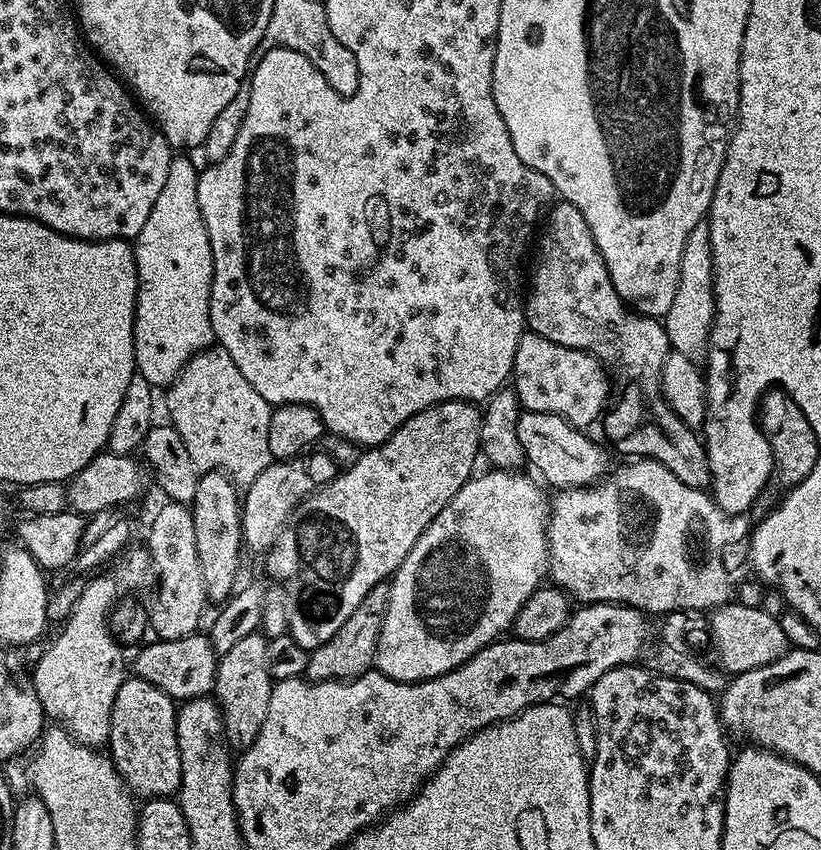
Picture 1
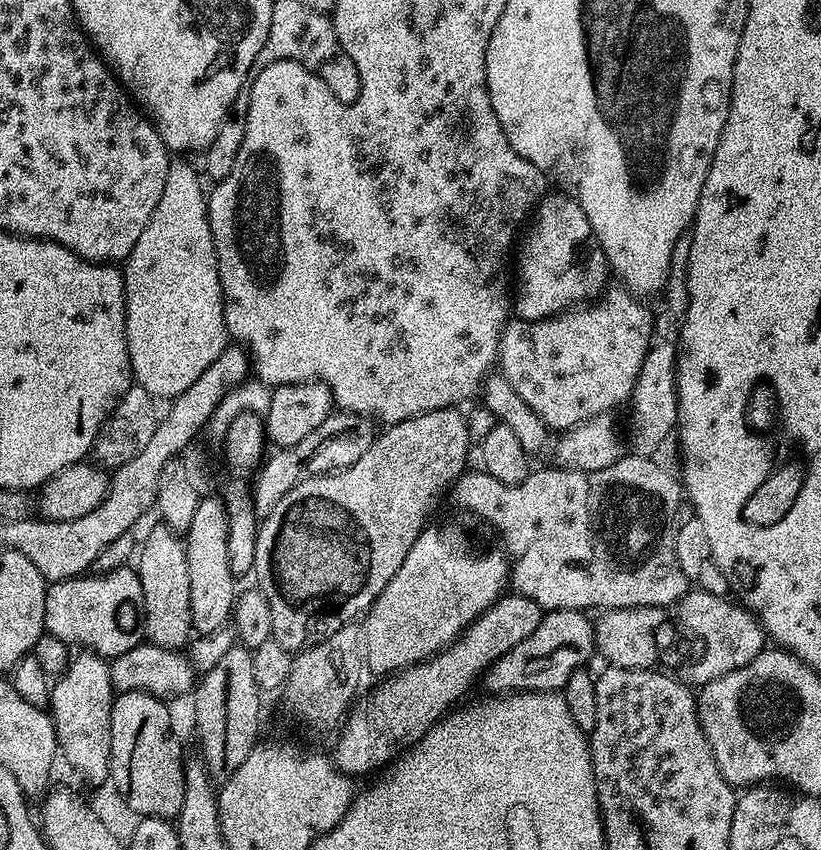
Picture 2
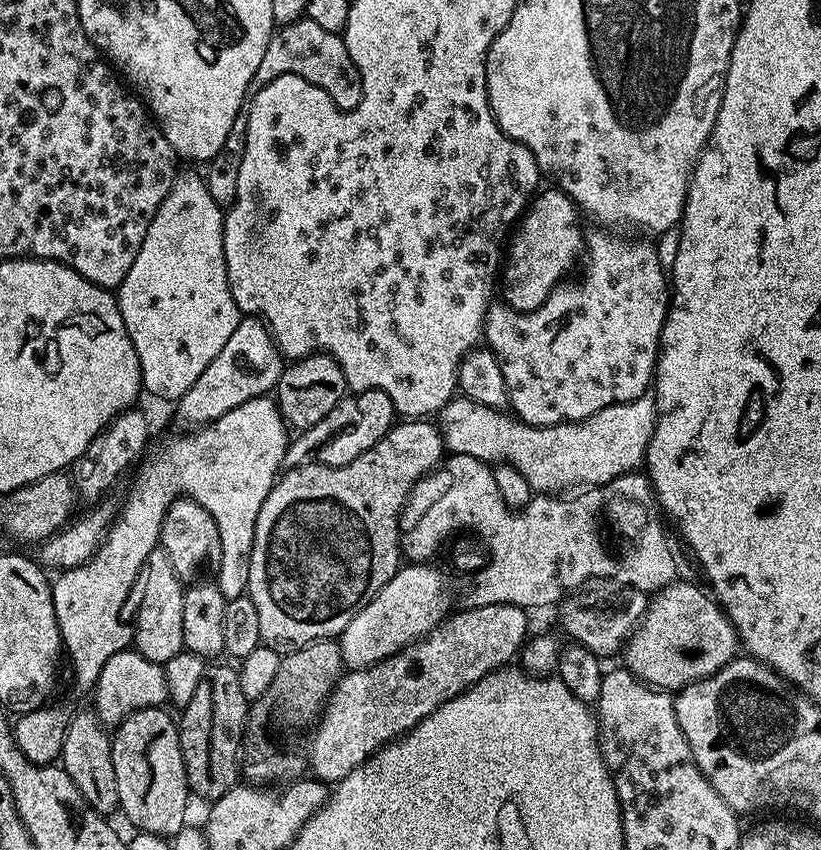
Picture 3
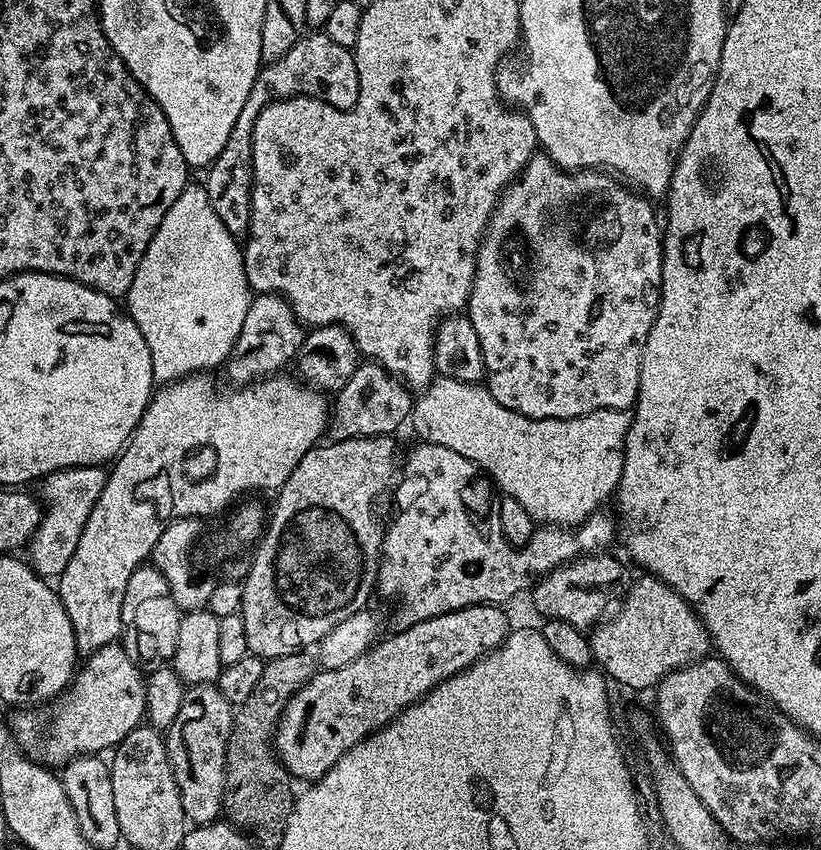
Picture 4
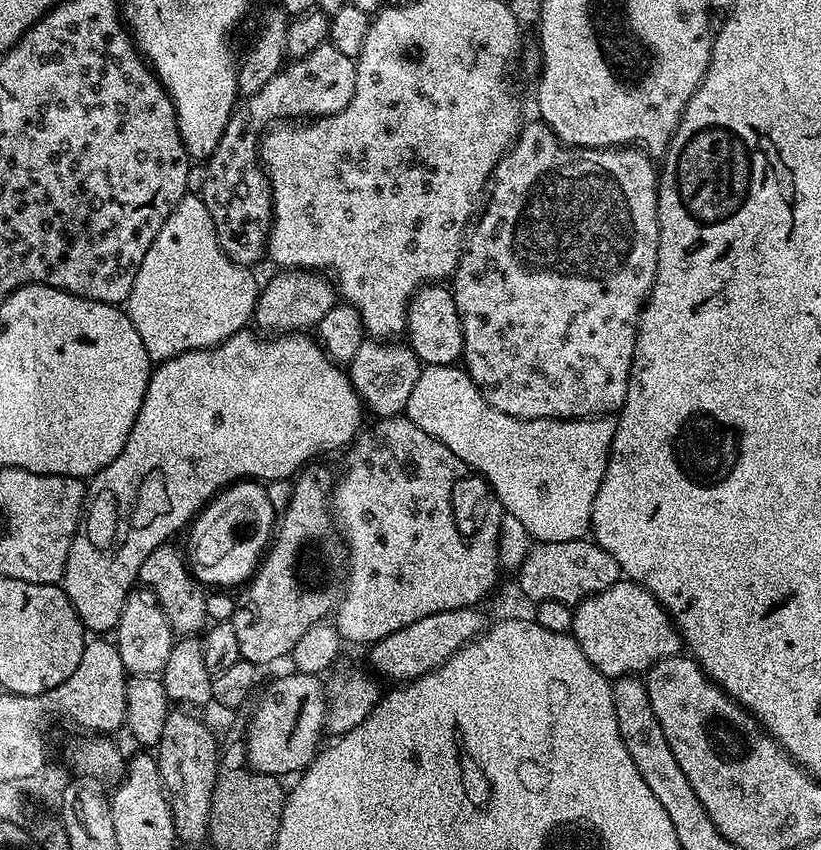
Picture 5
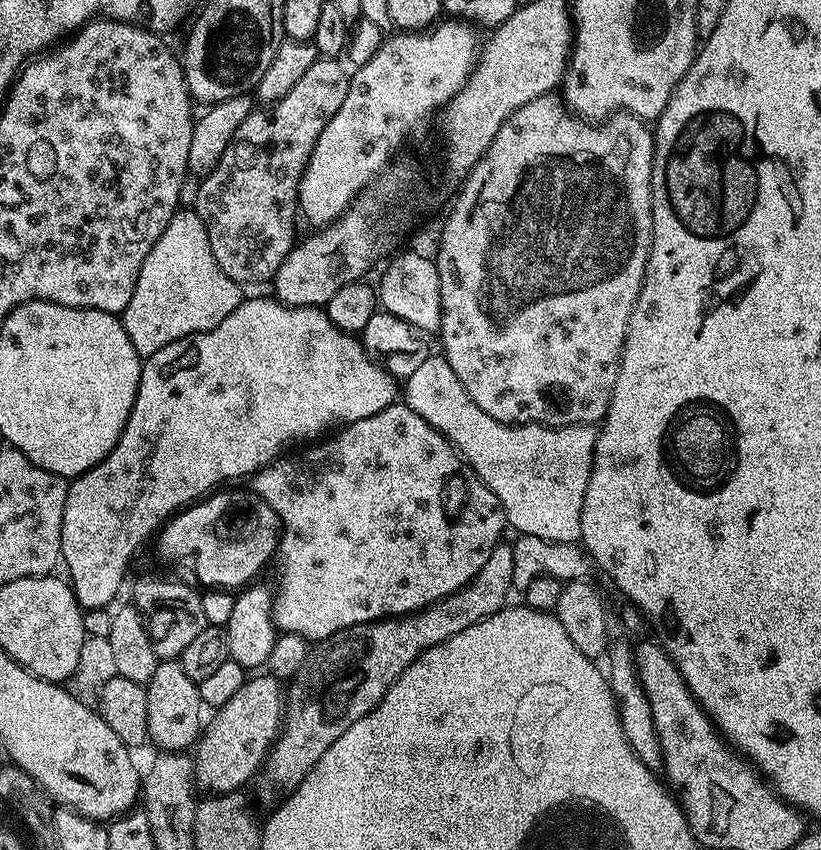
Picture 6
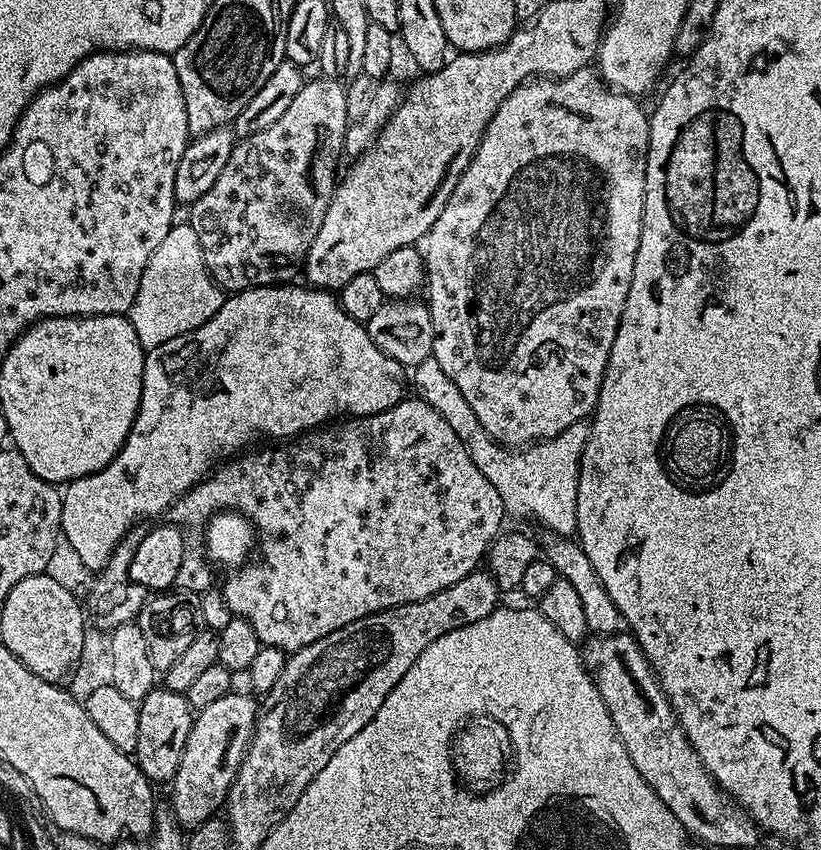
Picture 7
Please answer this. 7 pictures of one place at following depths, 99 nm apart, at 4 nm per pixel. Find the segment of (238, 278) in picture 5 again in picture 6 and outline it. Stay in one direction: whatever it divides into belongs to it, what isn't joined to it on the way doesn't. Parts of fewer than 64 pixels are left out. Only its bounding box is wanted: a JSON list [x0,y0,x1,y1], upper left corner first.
[122,210,242,358]

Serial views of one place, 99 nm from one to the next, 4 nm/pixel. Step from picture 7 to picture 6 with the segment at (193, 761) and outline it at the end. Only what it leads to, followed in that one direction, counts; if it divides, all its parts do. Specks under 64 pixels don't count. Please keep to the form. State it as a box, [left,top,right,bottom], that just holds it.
[195,674,286,794]

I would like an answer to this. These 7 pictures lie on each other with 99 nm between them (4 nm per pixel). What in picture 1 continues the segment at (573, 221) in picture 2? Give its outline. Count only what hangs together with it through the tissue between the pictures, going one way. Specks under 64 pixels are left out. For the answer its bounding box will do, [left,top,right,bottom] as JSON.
[524,200,712,489]

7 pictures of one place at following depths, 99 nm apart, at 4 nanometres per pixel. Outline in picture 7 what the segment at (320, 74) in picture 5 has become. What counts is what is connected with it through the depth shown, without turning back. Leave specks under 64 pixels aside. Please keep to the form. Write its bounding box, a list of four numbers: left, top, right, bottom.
[191,78,350,294]

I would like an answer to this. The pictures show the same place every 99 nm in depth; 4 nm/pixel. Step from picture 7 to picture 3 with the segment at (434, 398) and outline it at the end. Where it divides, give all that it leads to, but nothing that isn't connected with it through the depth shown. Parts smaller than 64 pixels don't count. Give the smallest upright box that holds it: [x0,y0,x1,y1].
[438,394,657,494]

